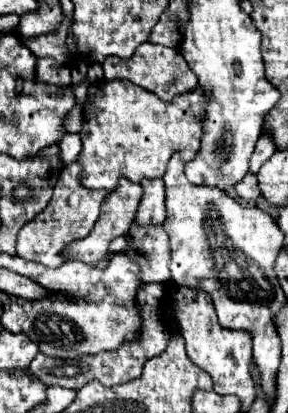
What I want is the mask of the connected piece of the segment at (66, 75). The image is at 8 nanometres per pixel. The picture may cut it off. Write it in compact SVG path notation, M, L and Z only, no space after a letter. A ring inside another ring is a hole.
M69 19L47 35L23 39L23 45L37 57L37 79L53 85L71 85L71 55L65 49L65 37L69 29Z

